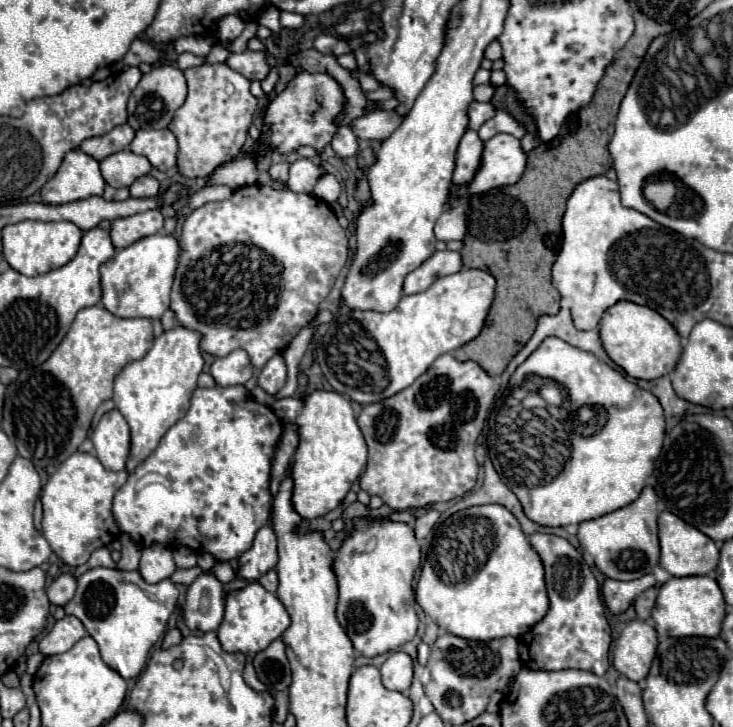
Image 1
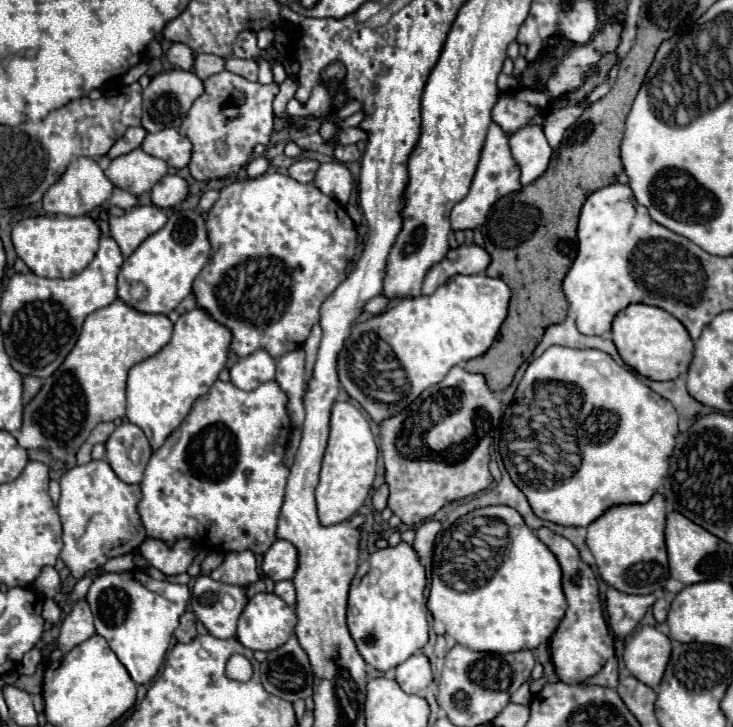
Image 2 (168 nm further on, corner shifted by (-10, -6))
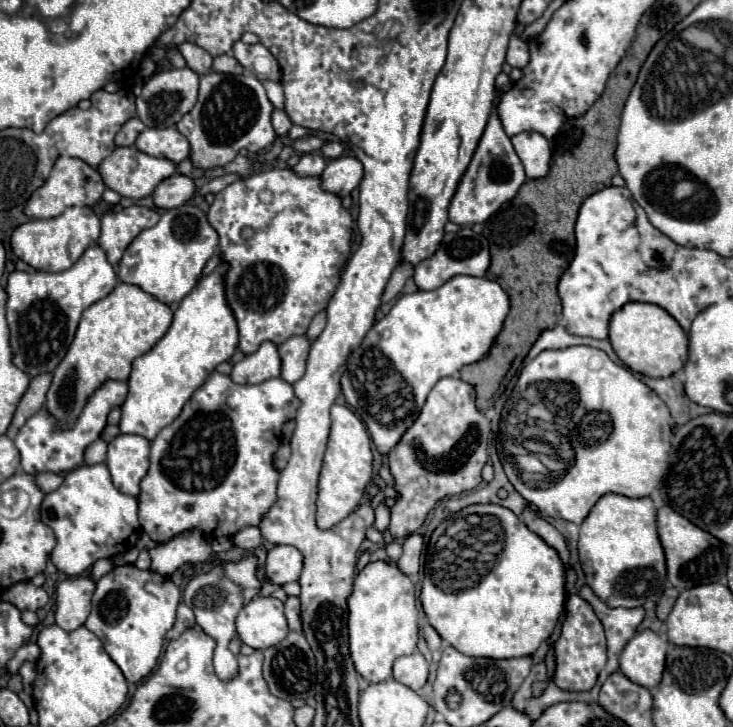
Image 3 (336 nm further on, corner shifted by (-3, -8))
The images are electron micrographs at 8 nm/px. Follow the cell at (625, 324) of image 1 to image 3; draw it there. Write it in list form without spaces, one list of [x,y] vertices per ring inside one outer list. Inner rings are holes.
[[[627,303],[613,313],[609,341],[617,357],[631,369],[649,377],[669,377],[687,363],[687,335],[679,323],[653,303]]]

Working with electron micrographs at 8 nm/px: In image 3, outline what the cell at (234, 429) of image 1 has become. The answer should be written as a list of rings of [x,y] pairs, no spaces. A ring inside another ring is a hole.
[[[217,371],[209,373],[209,377],[205,379],[205,383],[193,393],[193,397],[183,405],[183,411],[179,413],[179,417],[167,425],[153,441],[151,441],[151,467],[149,473],[145,475],[145,479],[141,481],[141,493],[139,493],[139,523],[143,527],[143,531],[157,543],[165,543],[169,539],[173,539],[175,535],[187,531],[187,529],[199,529],[209,537],[221,537],[221,535],[235,535],[237,531],[241,531],[247,525],[257,525],[261,521],[261,515],[265,515],[265,511],[269,511],[269,507],[273,505],[273,499],[277,499],[275,491],[277,491],[277,479],[279,473],[273,467],[273,455],[281,443],[281,429],[283,423],[287,419],[295,419],[295,413],[299,409],[301,401],[295,397],[293,387],[283,381],[281,377],[277,379],[269,379],[263,381],[259,385],[237,385],[229,375],[221,375]]]

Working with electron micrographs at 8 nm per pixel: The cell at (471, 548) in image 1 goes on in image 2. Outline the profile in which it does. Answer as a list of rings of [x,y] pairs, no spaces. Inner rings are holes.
[[[508,505],[482,507],[452,523],[438,539],[434,549],[432,587],[428,595],[428,609],[434,619],[442,621],[446,635],[456,643],[494,653],[512,653],[516,649],[536,649],[548,641],[558,627],[566,599],[562,593],[562,571],[554,553],[530,531],[520,513]]]

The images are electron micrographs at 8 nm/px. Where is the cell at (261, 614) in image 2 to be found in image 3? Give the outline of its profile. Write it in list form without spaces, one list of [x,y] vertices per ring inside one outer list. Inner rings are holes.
[[[255,597],[237,615],[237,635],[253,649],[267,649],[287,635],[283,601],[275,597]]]

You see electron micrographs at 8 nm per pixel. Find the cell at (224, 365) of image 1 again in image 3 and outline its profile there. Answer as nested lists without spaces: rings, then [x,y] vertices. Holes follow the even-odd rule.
[[[265,341],[255,353],[245,355],[237,365],[233,365],[231,379],[235,383],[263,383],[267,379],[281,375],[281,357],[277,345]]]

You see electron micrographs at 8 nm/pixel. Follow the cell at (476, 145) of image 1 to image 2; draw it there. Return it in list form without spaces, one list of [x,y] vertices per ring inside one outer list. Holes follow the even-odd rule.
[[[492,123],[490,129],[488,129],[488,137],[484,141],[484,147],[482,147],[482,155],[480,155],[478,169],[476,169],[474,179],[472,179],[470,191],[468,191],[468,195],[462,201],[458,201],[454,205],[454,209],[450,213],[452,229],[454,231],[468,231],[468,229],[472,229],[474,231],[476,227],[480,227],[486,221],[486,215],[488,215],[490,207],[500,197],[520,189],[518,177],[520,177],[520,169],[514,167],[514,161],[512,161],[510,149],[508,149],[508,137],[506,137],[506,133],[496,123]]]

